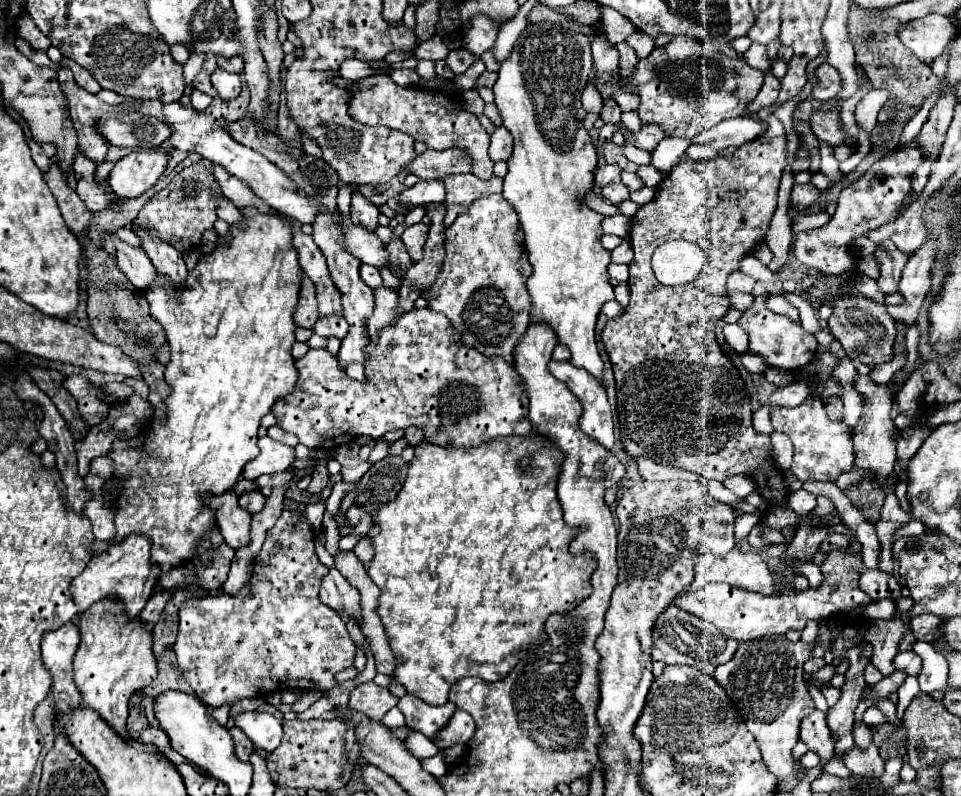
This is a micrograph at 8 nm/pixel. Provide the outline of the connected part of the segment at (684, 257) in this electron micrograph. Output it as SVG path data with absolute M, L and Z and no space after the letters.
M686 240L664 242L652 256L652 270L658 282L666 286L678 286L696 280L704 264L706 254L702 248Z

